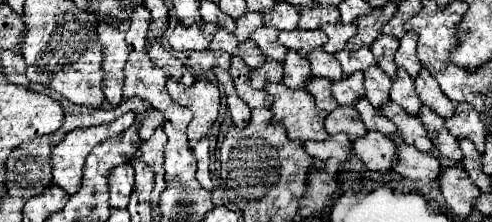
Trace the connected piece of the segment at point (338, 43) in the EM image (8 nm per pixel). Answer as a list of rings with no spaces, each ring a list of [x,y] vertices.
[[[336,22],[336,24],[324,24],[322,30],[326,32],[328,36],[328,42],[322,46],[326,52],[334,54],[338,50],[342,50],[346,46],[346,42],[356,34],[356,24],[342,24],[342,22]]]

